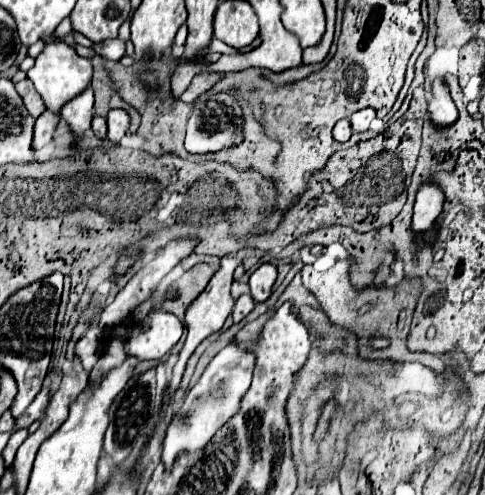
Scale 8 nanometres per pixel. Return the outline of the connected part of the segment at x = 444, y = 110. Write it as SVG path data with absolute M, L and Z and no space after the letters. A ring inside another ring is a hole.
M436 80L432 84L432 98L428 102L428 118L434 128L448 128L458 120L458 110L450 98L446 82Z

